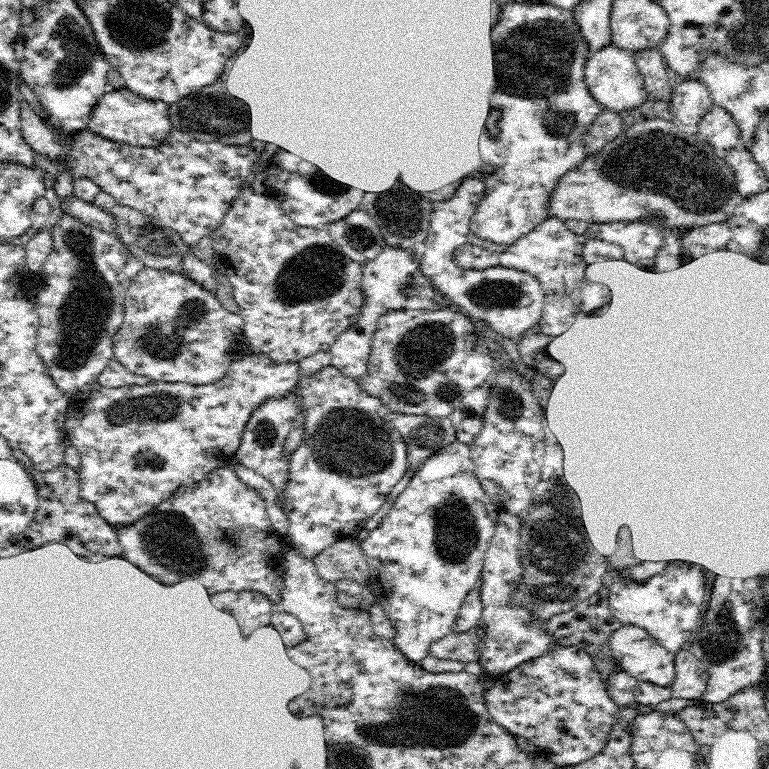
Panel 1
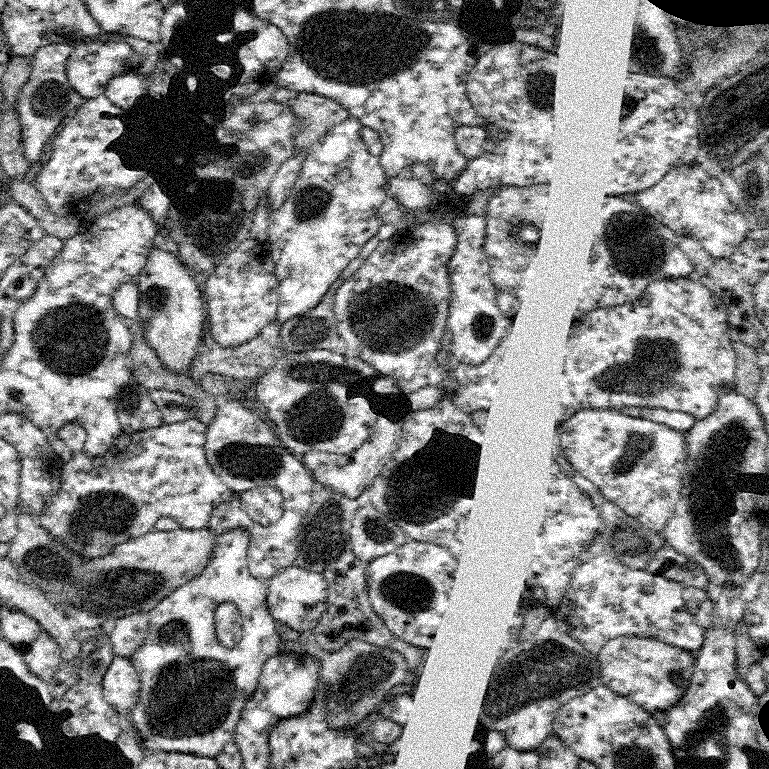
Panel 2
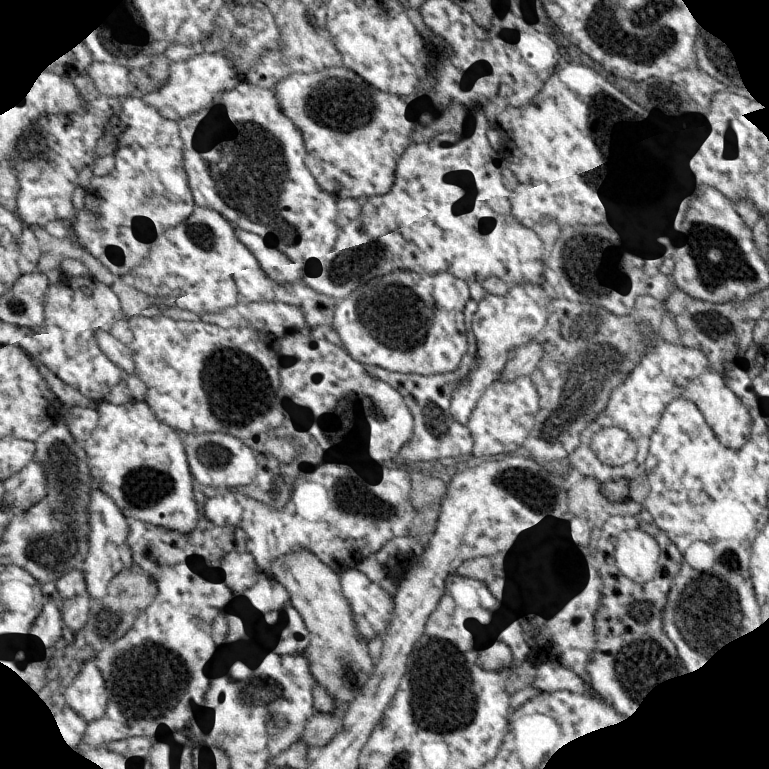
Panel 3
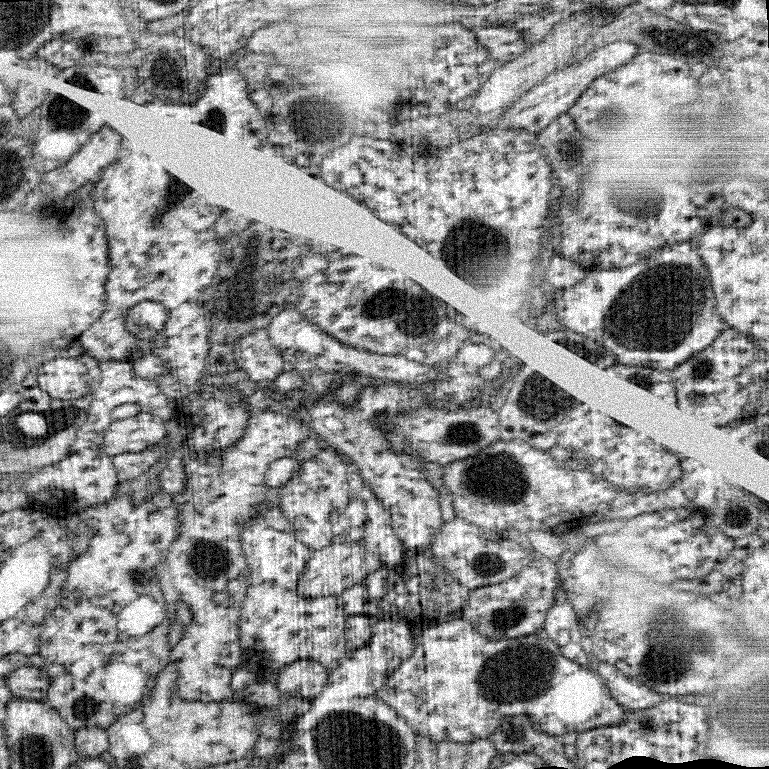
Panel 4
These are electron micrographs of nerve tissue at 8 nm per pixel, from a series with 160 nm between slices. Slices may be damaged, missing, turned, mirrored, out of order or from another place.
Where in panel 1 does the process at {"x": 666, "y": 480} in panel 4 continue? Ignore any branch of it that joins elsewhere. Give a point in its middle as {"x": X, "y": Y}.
{"x": 173, "y": 330}

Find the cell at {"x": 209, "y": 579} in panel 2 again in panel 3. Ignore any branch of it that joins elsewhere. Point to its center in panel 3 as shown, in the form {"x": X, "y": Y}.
{"x": 259, "y": 703}

